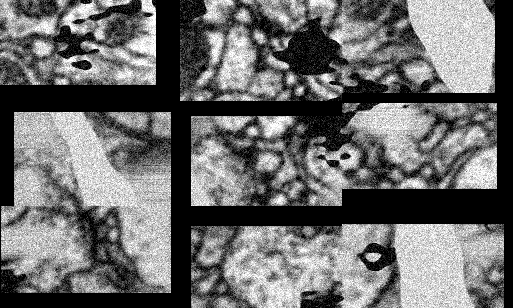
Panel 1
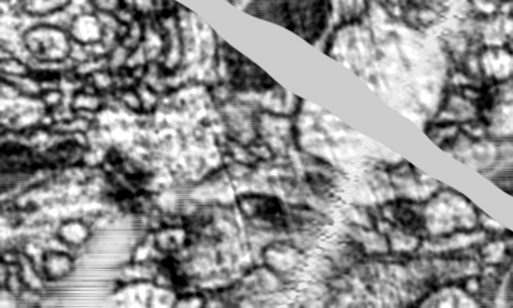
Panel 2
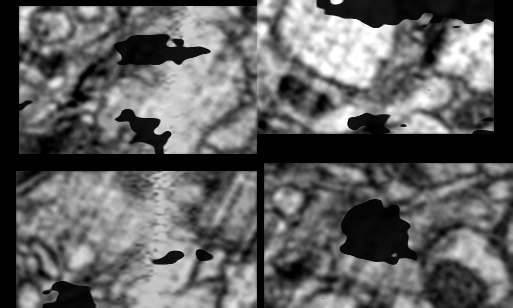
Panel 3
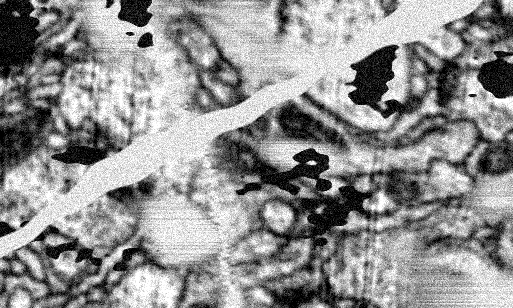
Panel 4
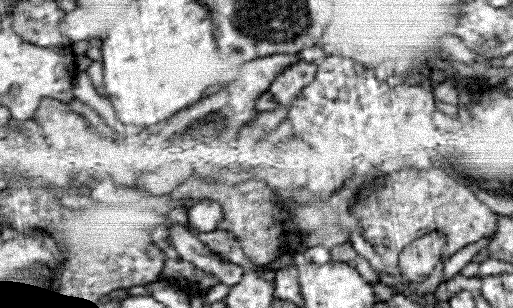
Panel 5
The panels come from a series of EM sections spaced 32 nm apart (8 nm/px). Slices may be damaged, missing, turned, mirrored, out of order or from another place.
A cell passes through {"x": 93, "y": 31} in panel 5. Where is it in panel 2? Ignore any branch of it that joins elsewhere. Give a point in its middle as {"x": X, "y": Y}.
{"x": 499, "y": 64}

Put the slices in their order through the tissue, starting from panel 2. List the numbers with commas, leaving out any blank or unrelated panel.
2, 3, 1, 4, 5

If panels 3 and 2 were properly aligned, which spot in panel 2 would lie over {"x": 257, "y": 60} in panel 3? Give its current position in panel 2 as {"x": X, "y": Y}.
{"x": 278, "y": 152}

